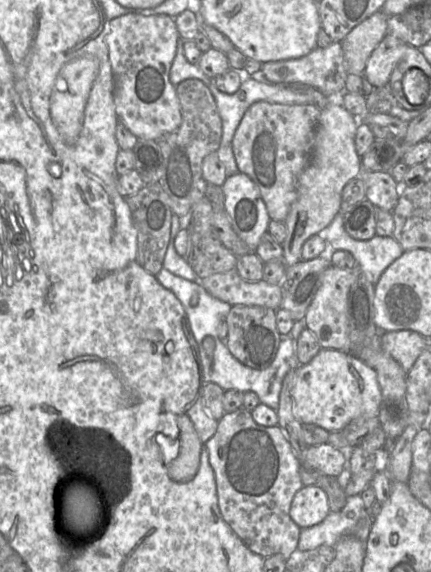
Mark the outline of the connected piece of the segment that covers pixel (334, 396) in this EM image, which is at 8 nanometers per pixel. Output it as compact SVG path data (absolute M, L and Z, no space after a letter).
M324 348L309 363L296 368L292 398L302 424L318 425L328 432L341 431L359 417L377 417L384 403L373 368L349 352Z

